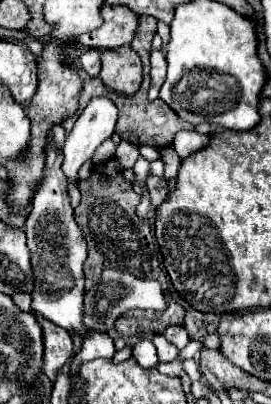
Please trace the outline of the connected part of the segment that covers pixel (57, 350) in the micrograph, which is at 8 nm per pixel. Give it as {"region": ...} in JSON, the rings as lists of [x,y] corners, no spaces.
{"region":[[[38,316],[38,322],[44,328],[44,374],[56,382],[60,368],[74,356],[74,342],[68,330],[48,322],[44,316]]]}

